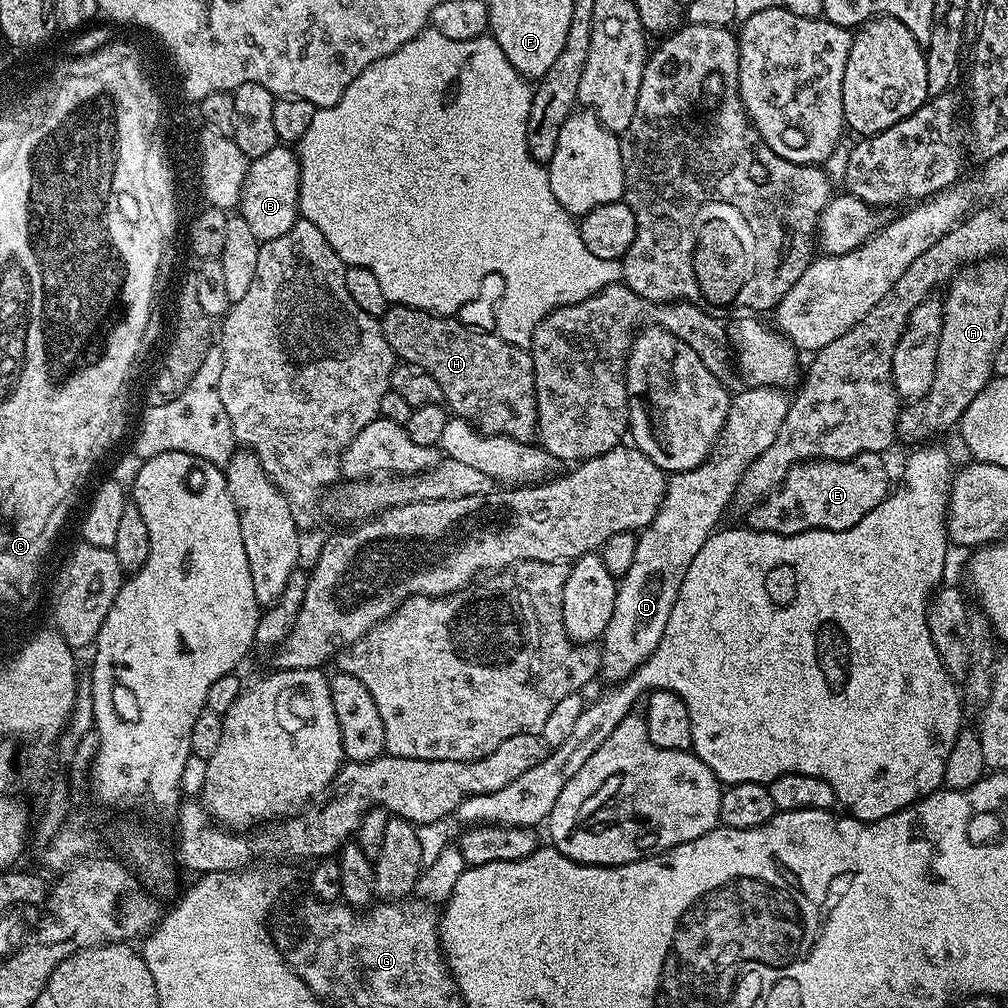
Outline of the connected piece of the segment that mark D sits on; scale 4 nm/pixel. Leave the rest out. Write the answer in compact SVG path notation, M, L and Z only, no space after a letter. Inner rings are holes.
M752 386L749 389L733 395L727 420L707 459L694 470L673 472L667 477L660 509L656 511L648 527L636 537L638 550L634 550L634 563L631 564L630 570L626 570L624 576L619 577L614 598L614 614L610 614L610 626L606 626L602 643L599 645L599 675L612 680L608 682L619 682L633 676L648 661L648 653L658 650L658 642L662 642L662 634L666 630L666 622L670 622L670 610L674 610L682 578L686 578L686 570L694 554L698 554L698 550L702 550L702 546L711 538L712 533L717 531L721 523L720 515L735 499L742 475L777 438L778 430L786 418L789 397L781 389L759 386ZM672 556L680 556L680 564L672 564Z

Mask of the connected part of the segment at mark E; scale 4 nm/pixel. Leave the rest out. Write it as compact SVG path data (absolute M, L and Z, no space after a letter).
M863 452L855 460L806 460L793 466L788 477L780 483L779 490L767 495L751 509L753 529L761 532L809 532L810 530L830 530L841 532L850 530L850 526L863 524L875 508L888 497L888 468L884 465L885 457L879 452Z

